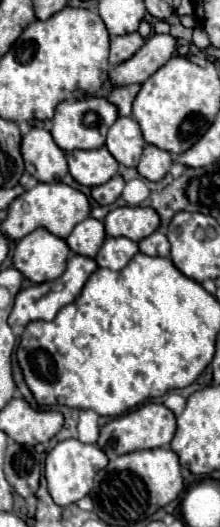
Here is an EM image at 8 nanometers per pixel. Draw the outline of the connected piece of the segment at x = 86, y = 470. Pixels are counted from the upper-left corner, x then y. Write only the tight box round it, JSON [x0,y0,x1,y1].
[45,438,107,506]

